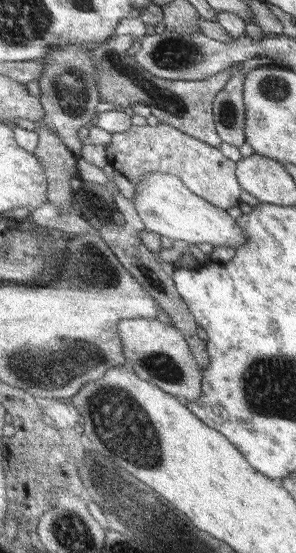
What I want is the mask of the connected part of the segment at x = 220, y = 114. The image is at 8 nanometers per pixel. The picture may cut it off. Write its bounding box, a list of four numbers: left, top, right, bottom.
[213,56,277,149]

